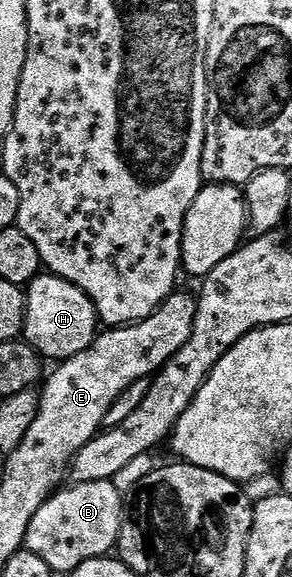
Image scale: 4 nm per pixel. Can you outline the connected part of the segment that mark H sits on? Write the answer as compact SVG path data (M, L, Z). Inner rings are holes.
M40 272L26 287L27 321L23 324L22 337L44 359L62 360L72 358L93 344L100 329L99 315L95 313L95 303L77 284L58 278L50 272Z

